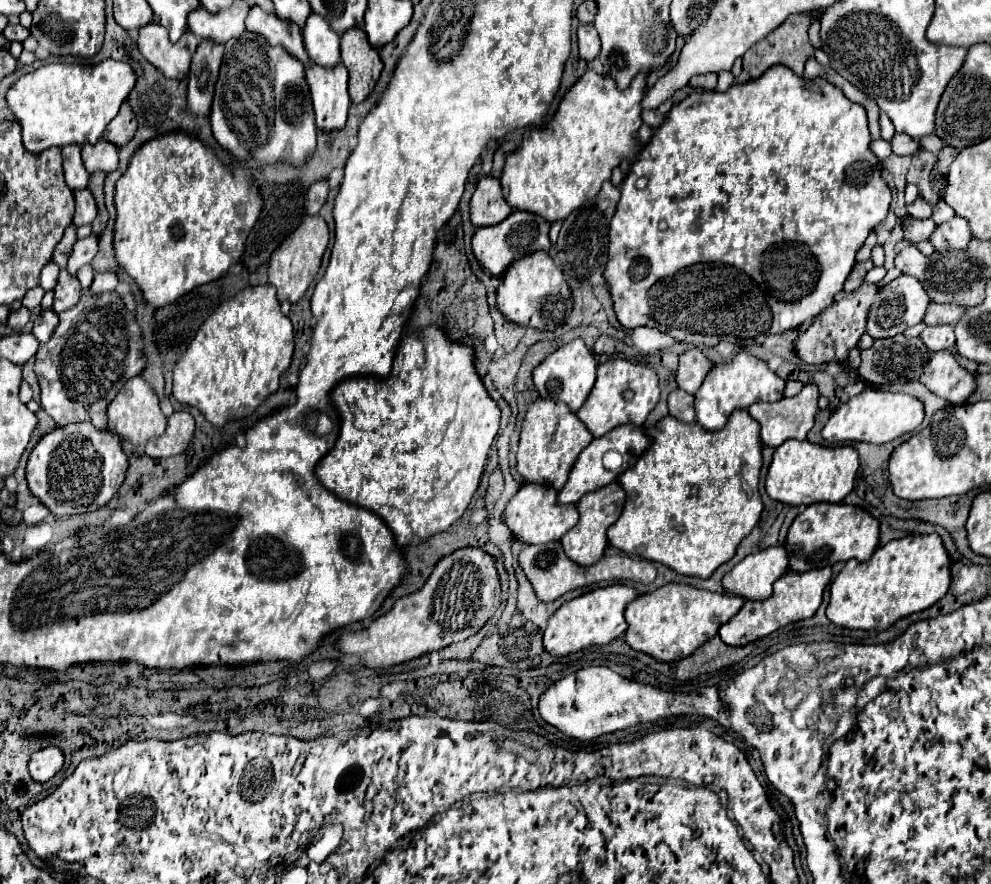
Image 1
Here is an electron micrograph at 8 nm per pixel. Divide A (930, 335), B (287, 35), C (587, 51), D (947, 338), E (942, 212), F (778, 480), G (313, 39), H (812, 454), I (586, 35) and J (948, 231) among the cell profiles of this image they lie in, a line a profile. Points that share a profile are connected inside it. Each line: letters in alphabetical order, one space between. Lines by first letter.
A D
B
C I
E
F H
G
J

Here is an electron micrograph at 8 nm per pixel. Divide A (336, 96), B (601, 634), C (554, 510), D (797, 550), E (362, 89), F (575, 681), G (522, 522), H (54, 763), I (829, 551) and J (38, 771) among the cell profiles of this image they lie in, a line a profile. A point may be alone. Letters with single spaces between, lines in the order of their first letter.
A
B
C G
D I
E
F
H J

